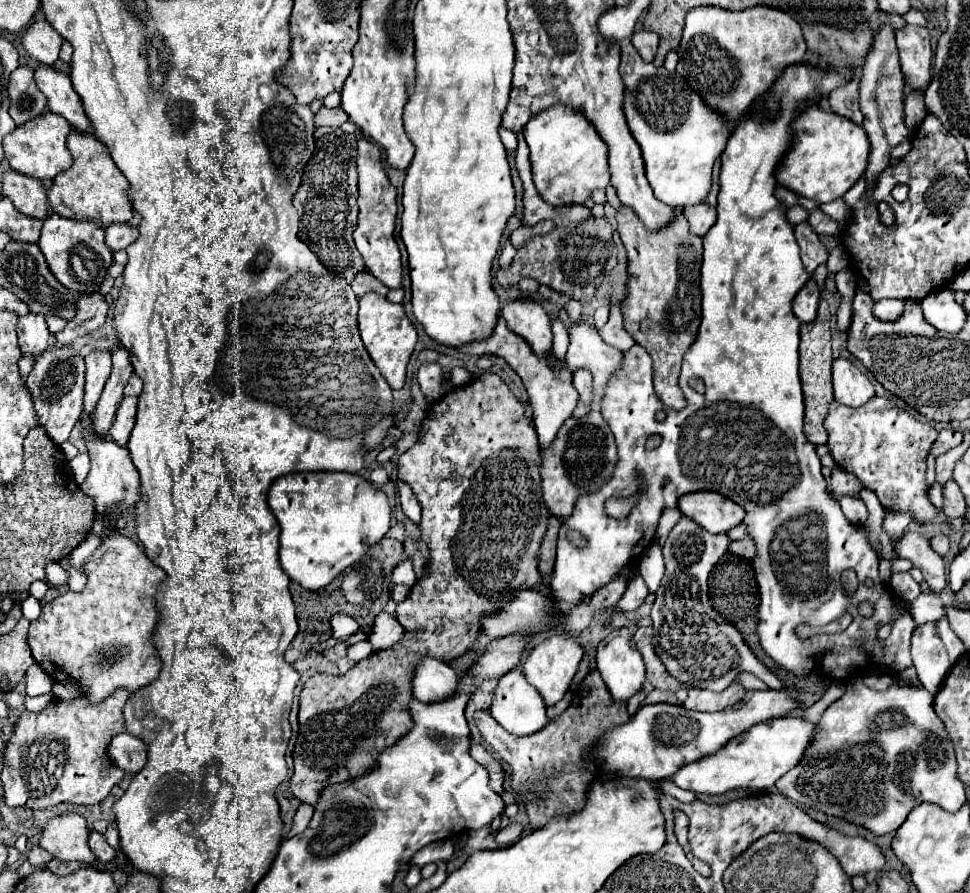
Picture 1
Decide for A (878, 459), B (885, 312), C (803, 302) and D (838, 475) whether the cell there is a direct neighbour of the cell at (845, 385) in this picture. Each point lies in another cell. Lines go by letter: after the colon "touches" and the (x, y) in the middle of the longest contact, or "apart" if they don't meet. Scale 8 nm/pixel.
A: touches (853, 406)
B: apart
C: apart
D: apart

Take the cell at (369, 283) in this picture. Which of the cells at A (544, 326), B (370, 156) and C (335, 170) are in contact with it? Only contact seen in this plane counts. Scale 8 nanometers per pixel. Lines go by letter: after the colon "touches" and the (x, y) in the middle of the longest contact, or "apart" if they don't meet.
A: apart
B: touches (377, 278)
C: touches (356, 275)

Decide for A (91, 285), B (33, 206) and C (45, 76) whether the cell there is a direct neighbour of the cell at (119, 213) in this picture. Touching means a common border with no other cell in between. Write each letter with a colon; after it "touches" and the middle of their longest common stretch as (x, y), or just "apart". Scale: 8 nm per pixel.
A: touches (78, 219)
B: touches (48, 201)
C: touches (81, 131)

